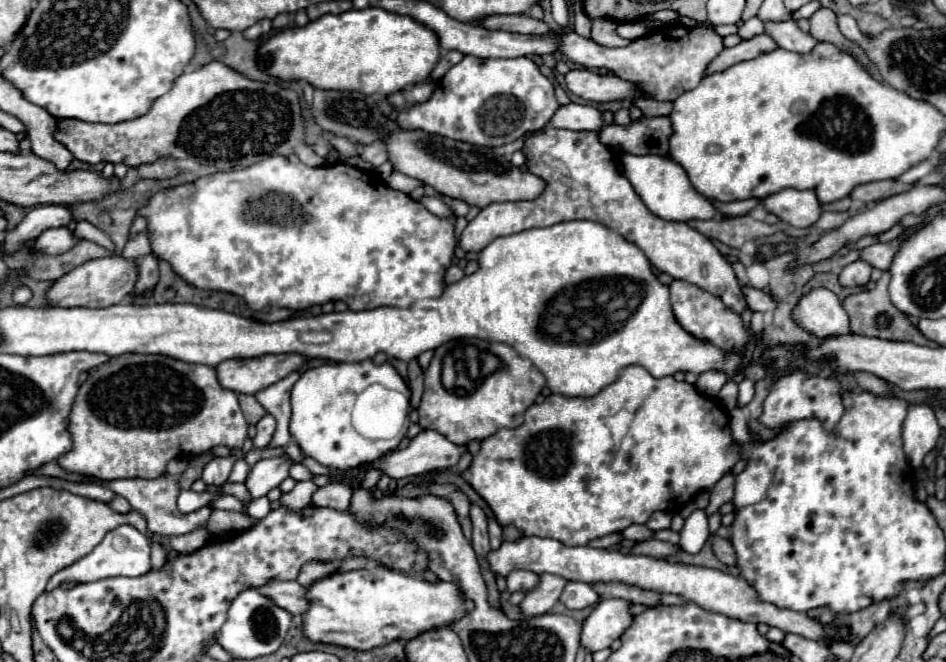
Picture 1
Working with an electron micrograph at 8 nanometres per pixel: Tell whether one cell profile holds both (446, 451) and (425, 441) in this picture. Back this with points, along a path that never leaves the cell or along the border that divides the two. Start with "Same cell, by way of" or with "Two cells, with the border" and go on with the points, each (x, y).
Same cell, by way of (436, 447)

